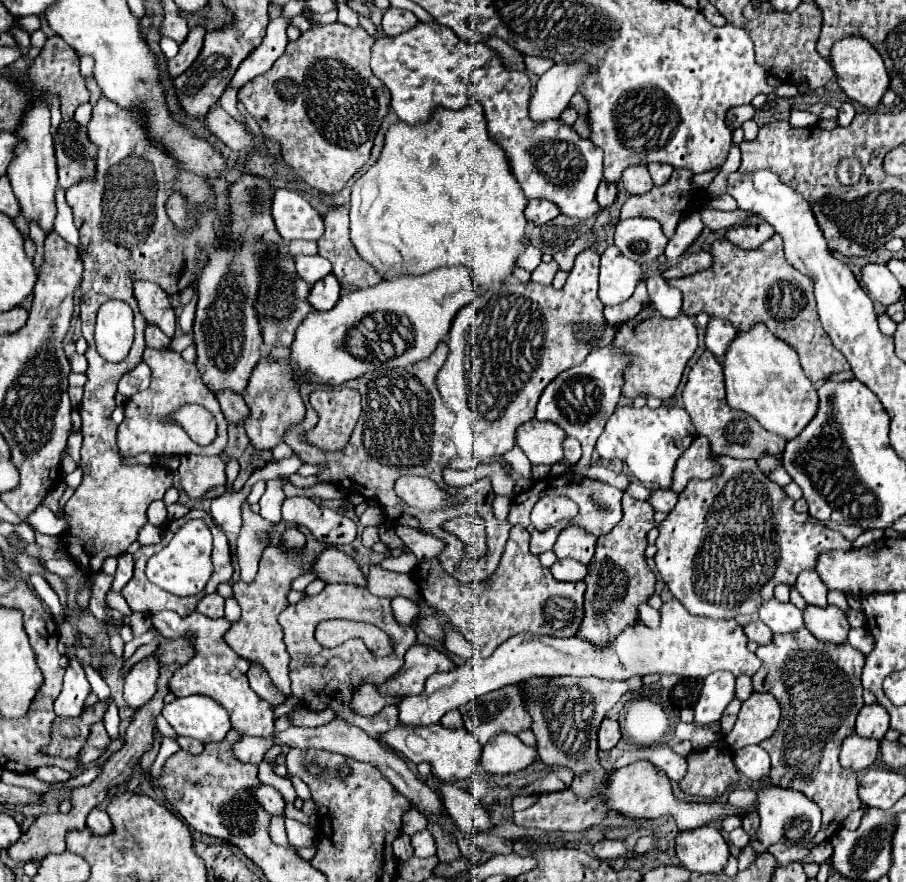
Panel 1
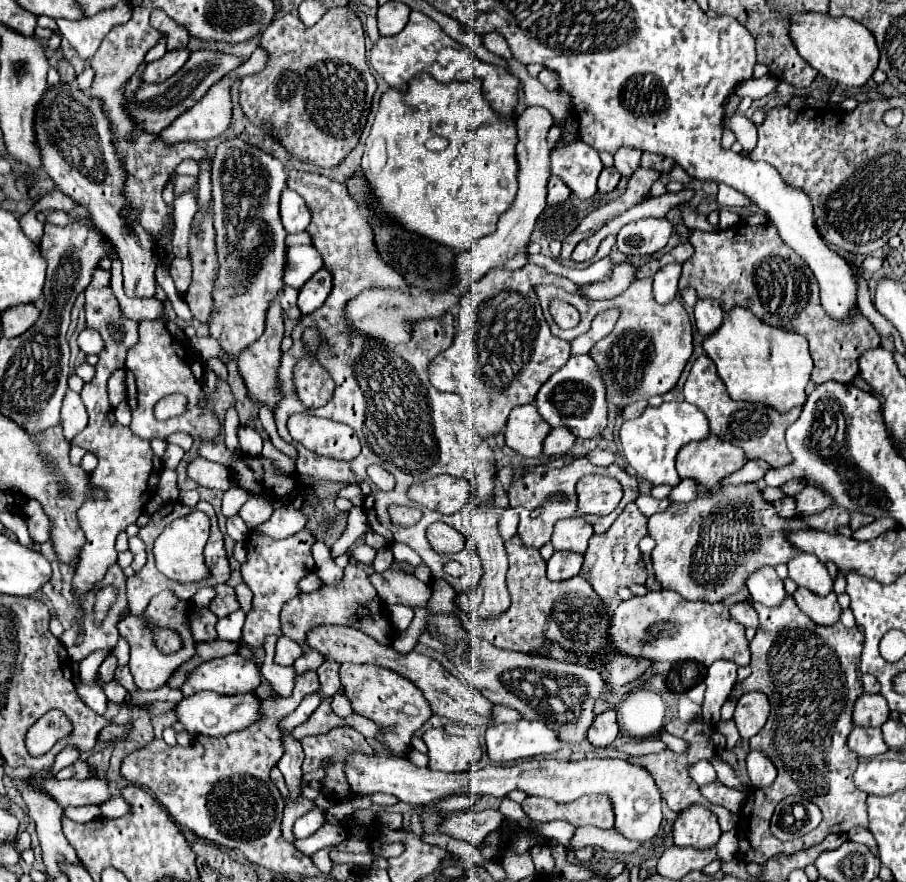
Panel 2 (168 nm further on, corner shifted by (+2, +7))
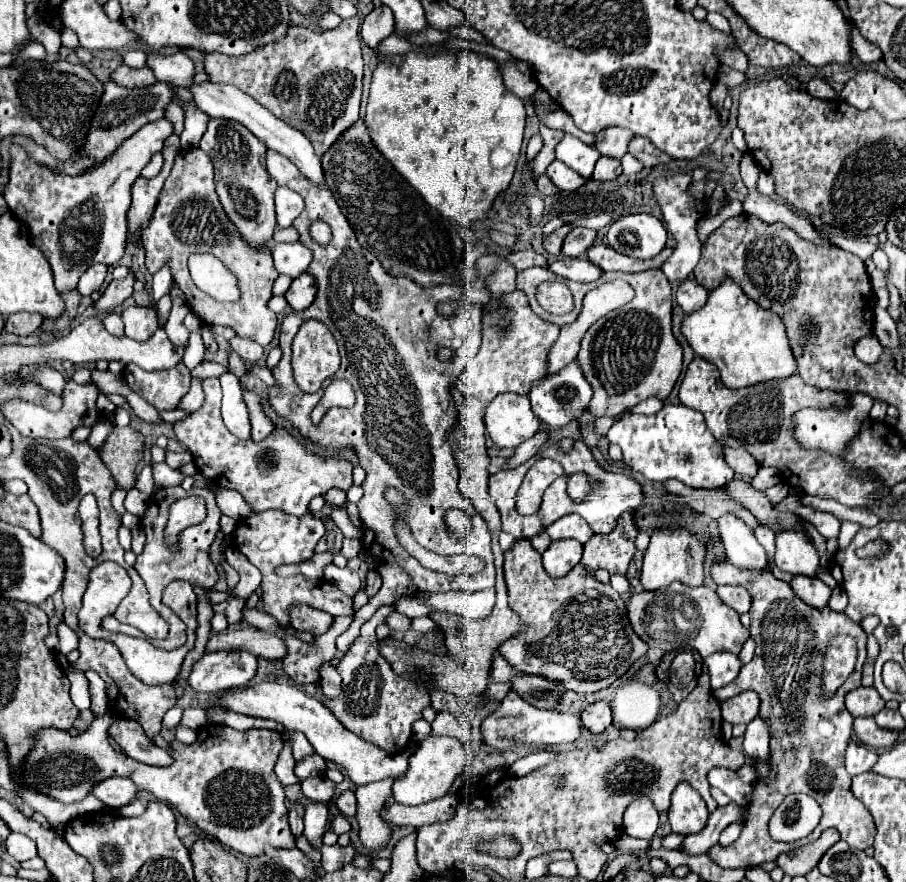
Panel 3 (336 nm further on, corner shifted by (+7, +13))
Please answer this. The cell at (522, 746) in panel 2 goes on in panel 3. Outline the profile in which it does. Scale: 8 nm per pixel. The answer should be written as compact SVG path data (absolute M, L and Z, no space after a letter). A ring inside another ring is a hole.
M509 690L509 694L501 700L499 710L483 722L483 738L489 746L497 750L509 750L513 744L531 744L531 746L555 746L555 744L573 744L581 736L581 720L573 714L563 714L555 710L539 710L527 704L517 692Z

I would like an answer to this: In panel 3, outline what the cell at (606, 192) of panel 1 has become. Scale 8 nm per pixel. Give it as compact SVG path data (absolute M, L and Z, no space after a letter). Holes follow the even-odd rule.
M601 156L595 164L595 172L593 172L593 180L597 182L605 182L605 180L615 180L617 176L621 176L621 162L613 160L609 156Z

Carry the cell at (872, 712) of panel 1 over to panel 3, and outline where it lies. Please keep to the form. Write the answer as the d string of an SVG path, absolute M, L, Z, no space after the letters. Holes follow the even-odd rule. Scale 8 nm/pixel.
M855 688L845 696L845 706L853 716L875 716L885 708L885 700L875 688Z

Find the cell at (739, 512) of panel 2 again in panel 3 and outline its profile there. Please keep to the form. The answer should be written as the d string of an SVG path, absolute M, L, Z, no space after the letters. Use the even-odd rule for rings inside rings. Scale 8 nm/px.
M687 528L655 530L651 536L647 554L643 558L641 574L639 574L643 590L659 590L659 588L669 586L673 580L679 580L693 588L701 586L703 584L703 558L705 558L703 542L697 536L693 536Z

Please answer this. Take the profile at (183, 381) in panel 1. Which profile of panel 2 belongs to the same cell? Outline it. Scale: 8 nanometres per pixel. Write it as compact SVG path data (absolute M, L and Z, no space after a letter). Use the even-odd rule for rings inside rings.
M164 320L156 322L140 322L140 340L134 348L128 350L126 356L126 386L128 386L128 406L132 412L132 422L130 430L132 434L140 438L162 438L166 440L174 432L186 432L186 434L196 434L200 440L216 440L220 436L220 422L216 414L206 406L200 406L200 400L206 398L202 390L202 376L204 376L204 362L182 342L178 342L168 330ZM174 392L182 392L190 398L190 410L182 416L176 416L166 422L156 422L152 416L154 404Z

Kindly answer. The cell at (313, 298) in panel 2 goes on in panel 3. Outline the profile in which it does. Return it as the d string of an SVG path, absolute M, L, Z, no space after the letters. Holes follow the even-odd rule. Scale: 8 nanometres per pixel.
M303 272L293 280L289 290L285 292L285 300L293 310L305 310L315 300L315 292L317 292L317 284L313 282L313 276Z

